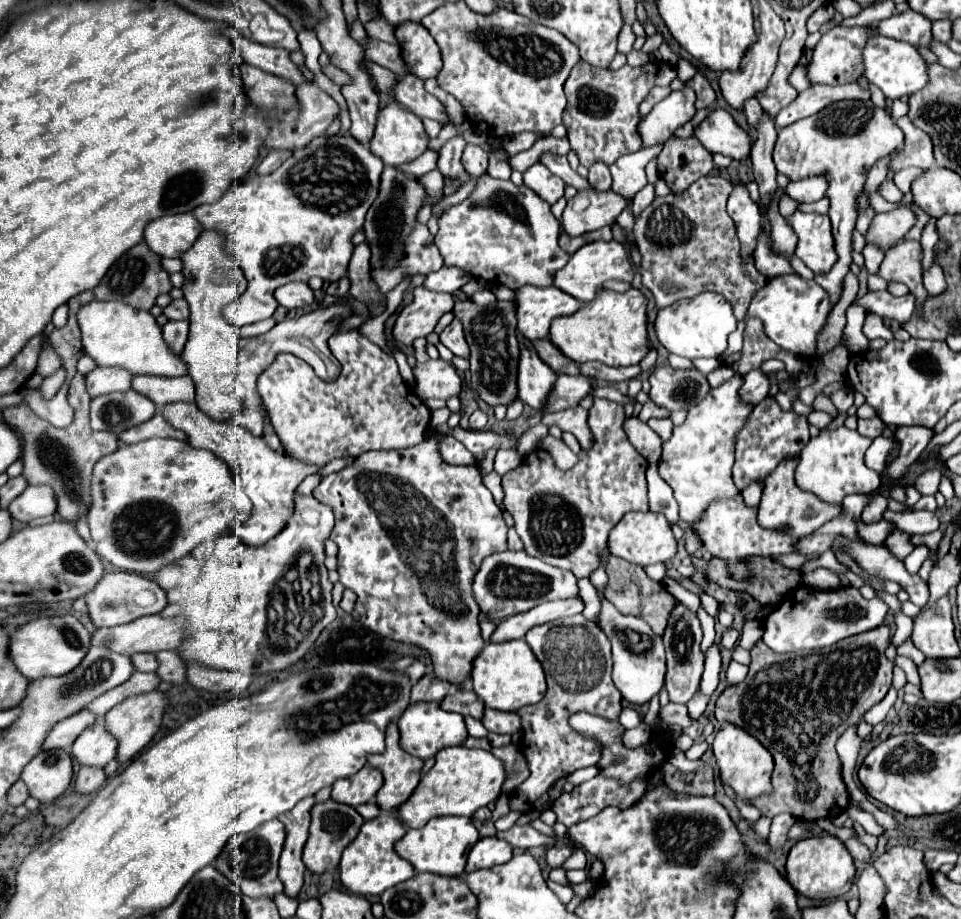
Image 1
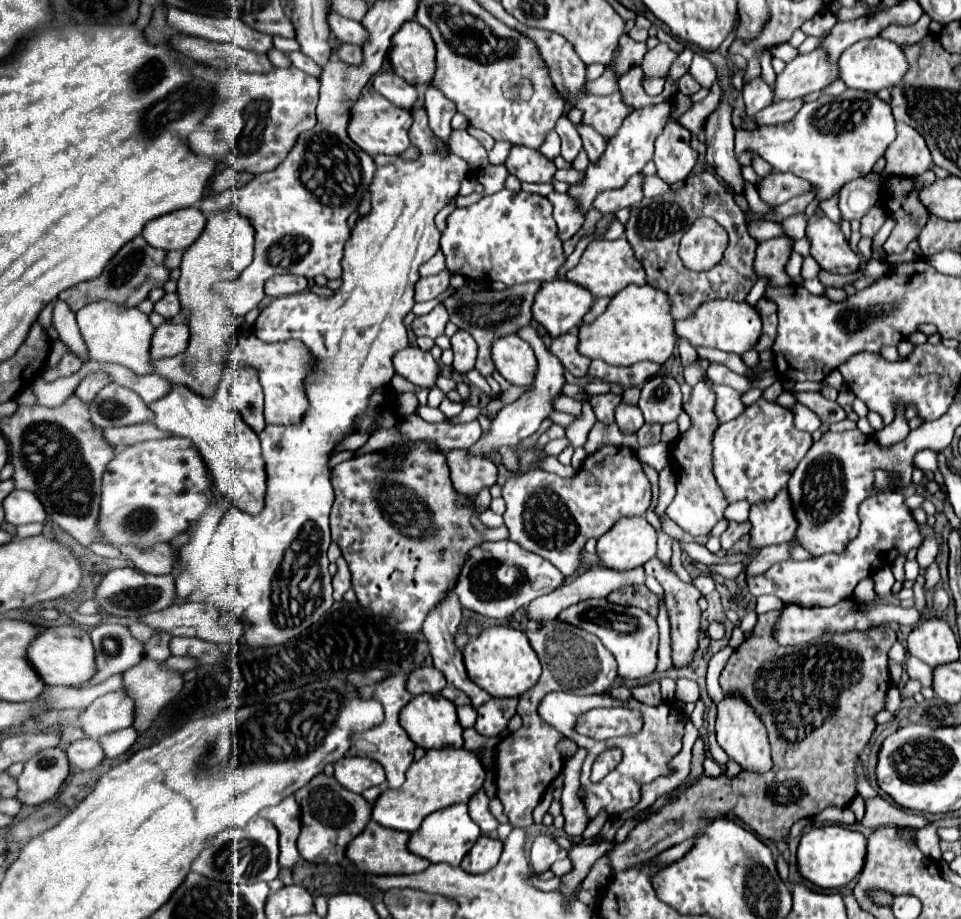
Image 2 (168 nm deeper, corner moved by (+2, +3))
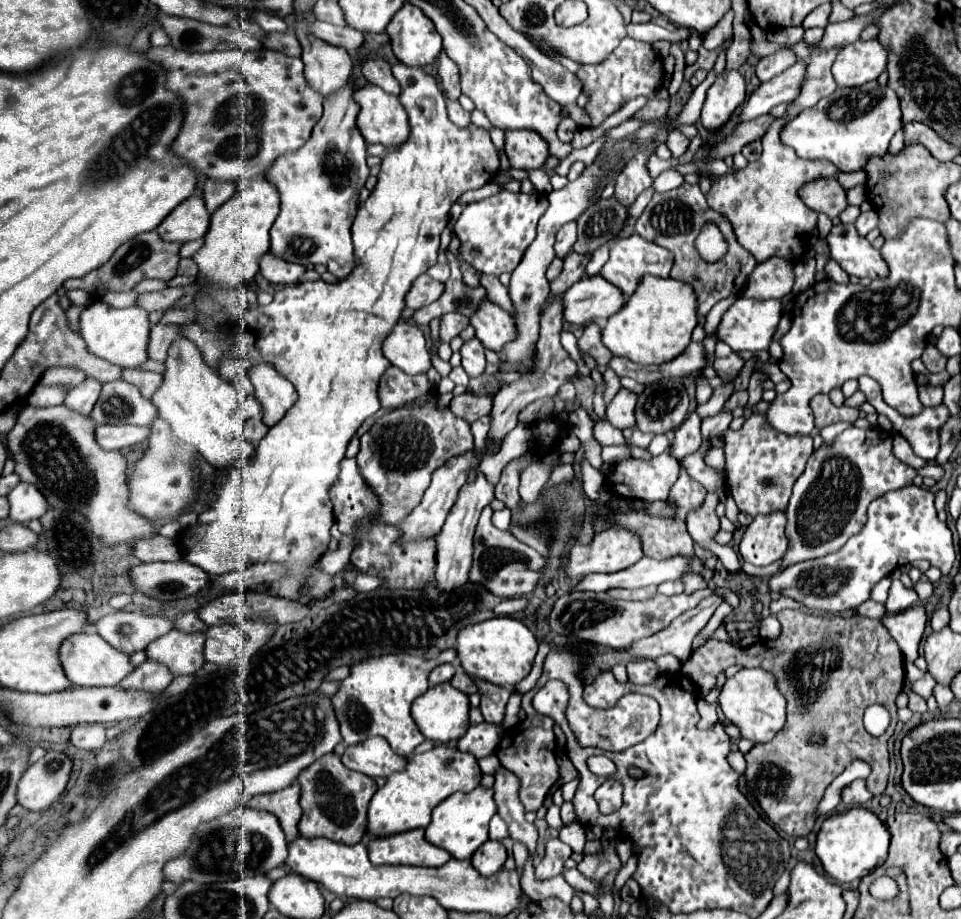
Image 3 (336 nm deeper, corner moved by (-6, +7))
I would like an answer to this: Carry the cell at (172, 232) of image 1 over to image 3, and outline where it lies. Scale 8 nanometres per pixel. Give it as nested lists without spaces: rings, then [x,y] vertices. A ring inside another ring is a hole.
[[[200,195],[188,197],[184,203],[180,203],[160,225],[158,235],[164,241],[196,241],[202,239],[210,225],[210,213],[204,205],[204,199]]]

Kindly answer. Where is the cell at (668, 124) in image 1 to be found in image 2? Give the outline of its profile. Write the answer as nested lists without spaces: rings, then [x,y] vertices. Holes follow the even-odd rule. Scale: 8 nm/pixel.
[[[664,101],[664,103],[658,103],[658,105],[648,105],[644,109],[638,109],[638,111],[632,111],[622,127],[616,131],[616,135],[612,139],[608,139],[606,143],[606,151],[600,155],[598,161],[590,161],[588,167],[584,169],[584,177],[576,183],[576,185],[570,185],[568,189],[568,195],[576,201],[576,207],[578,211],[586,213],[590,207],[592,207],[592,201],[602,193],[602,191],[608,191],[608,189],[620,189],[626,185],[628,177],[632,177],[632,173],[640,173],[642,167],[652,159],[652,153],[654,153],[654,139],[662,133],[664,125],[668,123],[670,119],[670,103]]]

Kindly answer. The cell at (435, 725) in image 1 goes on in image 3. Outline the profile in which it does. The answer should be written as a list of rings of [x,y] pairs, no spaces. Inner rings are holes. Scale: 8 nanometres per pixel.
[[[450,683],[430,687],[412,703],[412,719],[416,721],[420,733],[436,743],[458,741],[468,731],[468,695],[454,689]]]

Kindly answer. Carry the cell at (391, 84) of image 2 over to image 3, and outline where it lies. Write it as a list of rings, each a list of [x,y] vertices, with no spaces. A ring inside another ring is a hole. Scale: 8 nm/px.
[[[370,57],[370,59],[362,61],[360,65],[362,65],[362,75],[372,85],[382,87],[390,95],[396,95],[396,97],[400,95],[400,83],[396,81],[396,77],[392,77],[390,65],[382,57]]]

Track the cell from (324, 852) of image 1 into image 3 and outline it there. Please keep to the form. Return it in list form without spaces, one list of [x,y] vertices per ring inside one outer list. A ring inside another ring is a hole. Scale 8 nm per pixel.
[[[330,753],[304,769],[298,777],[298,783],[302,787],[300,805],[304,811],[298,823],[302,837],[328,837],[330,841],[344,845],[354,845],[364,839],[364,825],[368,821],[366,811],[378,789],[372,777],[346,769],[340,757]]]

